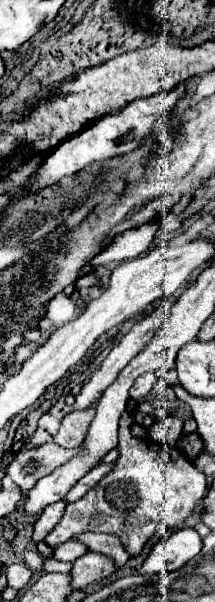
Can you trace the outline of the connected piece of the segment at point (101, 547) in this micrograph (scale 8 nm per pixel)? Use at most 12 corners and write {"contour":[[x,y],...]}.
{"contour":[[81,533],[75,537],[89,551],[105,553],[115,565],[129,561],[121,539],[107,533]]}

